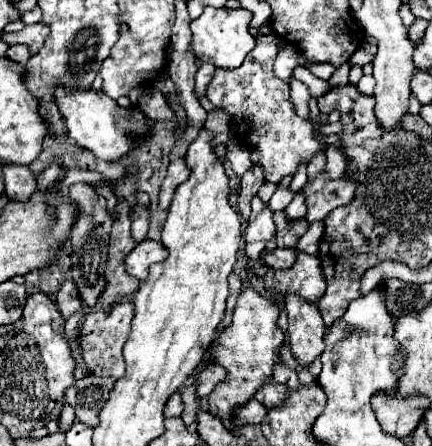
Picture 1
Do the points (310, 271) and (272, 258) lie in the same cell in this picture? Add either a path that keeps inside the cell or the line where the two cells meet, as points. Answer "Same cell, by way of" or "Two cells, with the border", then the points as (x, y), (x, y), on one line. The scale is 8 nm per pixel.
Two cells, with the border (268, 267), (279, 270), (291, 269), (296, 264), (297, 251)

